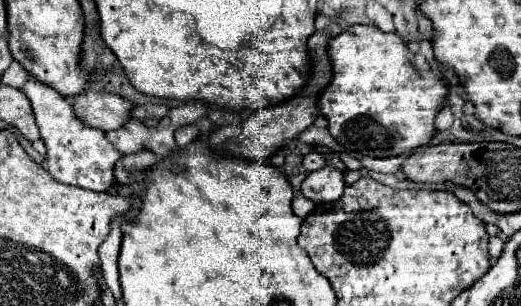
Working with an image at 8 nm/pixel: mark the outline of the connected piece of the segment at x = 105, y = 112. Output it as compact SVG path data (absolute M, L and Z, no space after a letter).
M89 91L73 99L73 109L77 117L89 127L97 127L103 131L113 131L125 125L131 119L133 103L115 93Z

